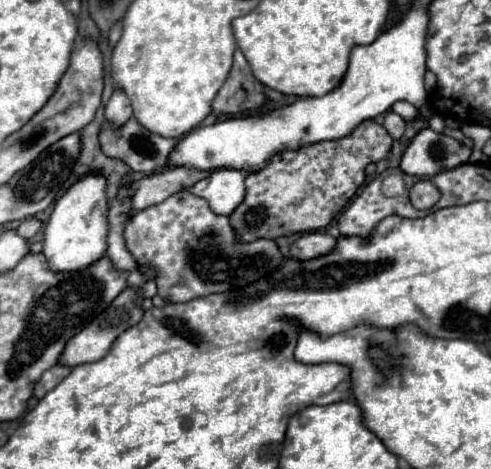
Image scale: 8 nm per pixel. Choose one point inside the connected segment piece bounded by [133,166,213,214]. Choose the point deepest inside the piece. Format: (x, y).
(153, 189)

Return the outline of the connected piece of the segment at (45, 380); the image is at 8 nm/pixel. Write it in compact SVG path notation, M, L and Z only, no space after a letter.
M55 364L51 370L47 370L41 380L35 384L35 396L43 398L49 390L53 390L63 378L67 378L67 374L71 374L71 366L63 366L63 364Z

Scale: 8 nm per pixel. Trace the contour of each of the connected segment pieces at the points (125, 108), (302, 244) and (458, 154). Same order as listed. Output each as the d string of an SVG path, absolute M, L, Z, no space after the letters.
M115 90L111 100L105 106L105 120L111 122L111 126L115 130L119 130L131 116L133 116L133 112L131 112L129 98L121 90Z
M307 232L297 242L291 244L291 258L311 260L323 254L329 254L335 246L335 238L325 232Z
M423 128L413 136L403 152L401 170L411 176L433 176L465 164L469 156L471 148L467 144L433 132L431 128Z

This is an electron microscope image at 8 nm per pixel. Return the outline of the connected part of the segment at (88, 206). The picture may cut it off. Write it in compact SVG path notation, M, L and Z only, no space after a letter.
M91 170L77 178L77 182L55 202L55 210L45 226L43 254L51 270L59 272L77 272L99 260L107 250L107 178Z

